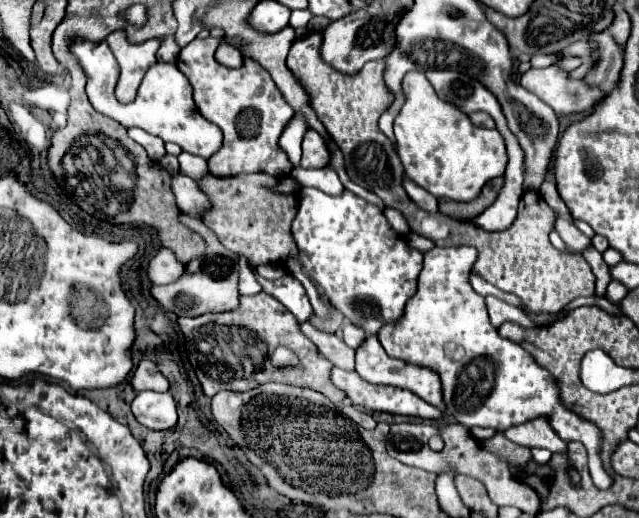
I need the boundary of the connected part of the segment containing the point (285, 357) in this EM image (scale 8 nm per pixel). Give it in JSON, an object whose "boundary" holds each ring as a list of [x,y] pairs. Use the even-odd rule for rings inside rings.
{"boundary":[[[278,346],[272,354],[270,354],[270,360],[274,364],[274,368],[298,368],[298,358],[294,358],[294,352],[290,352],[288,348],[282,348]]]}

